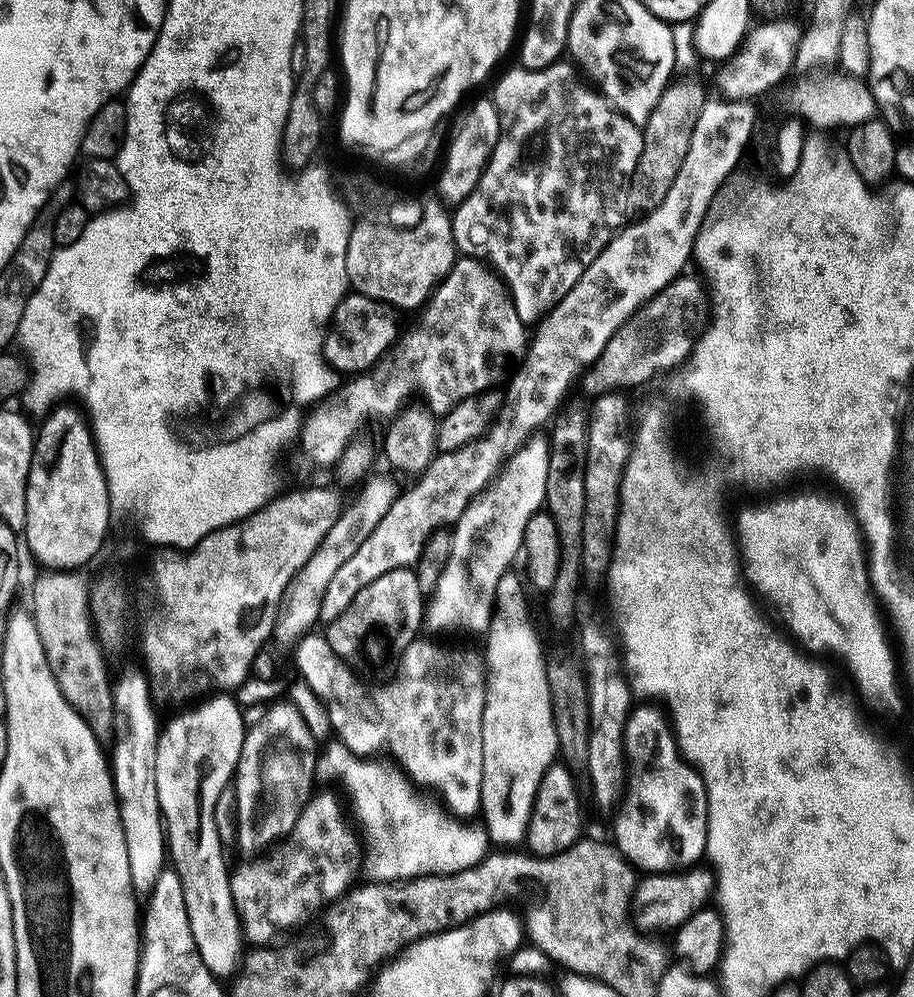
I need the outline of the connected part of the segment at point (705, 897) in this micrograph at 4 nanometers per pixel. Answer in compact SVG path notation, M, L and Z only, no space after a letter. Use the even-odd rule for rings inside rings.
M680 870L675 874L648 874L637 883L634 891L630 896L630 920L637 932L641 934L656 934L652 932L668 932L685 924L697 910L705 907L710 900L710 891L713 889L711 875L705 871L696 872L697 870Z

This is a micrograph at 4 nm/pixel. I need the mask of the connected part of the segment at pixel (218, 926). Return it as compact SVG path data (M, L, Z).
M228 694L213 695L184 710L189 712L174 717L168 725L164 724L157 738L157 760L154 762L158 802L166 833L166 852L170 857L170 864L171 862L173 864L171 867L182 882L186 918L190 922L190 934L194 934L198 954L204 965L217 978L225 978L224 976L228 974L230 976L237 969L242 956L242 951L240 952L242 920L231 898L230 869L228 870L228 864L224 861L226 848L220 842L219 828L215 820L219 795L224 788L233 783L242 760L246 723L244 724L244 716L240 713L241 705L239 703L236 705L232 698Z

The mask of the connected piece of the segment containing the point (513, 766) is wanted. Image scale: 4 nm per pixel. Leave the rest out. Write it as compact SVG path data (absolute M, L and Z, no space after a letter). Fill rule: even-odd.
M505 574L501 577L496 586L496 601L492 603L492 621L486 633L488 645L482 648L482 659L486 669L484 673L484 713L482 714L482 786L480 787L480 812L484 820L483 825L486 827L489 841L496 846L516 846L516 843L523 841L528 829L528 818L532 813L532 802L536 797L538 786L546 774L546 770L551 768L557 759L556 748L558 741L556 739L556 723L552 721L552 695L548 685L548 665L546 663L546 651L540 645L540 636L536 633L536 624L532 621L532 612L528 609L528 596L524 593L526 584L519 575L511 576Z

